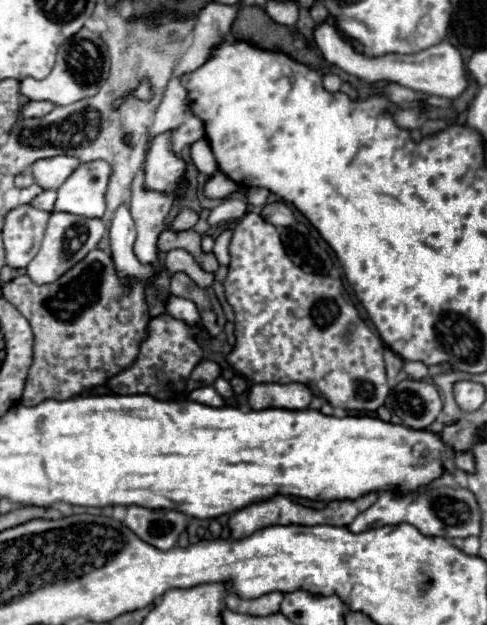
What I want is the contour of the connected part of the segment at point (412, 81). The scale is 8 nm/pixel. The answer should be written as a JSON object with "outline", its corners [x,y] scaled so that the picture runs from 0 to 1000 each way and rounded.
{"outline":[[[661,35],[645,45],[645,67],[657,86],[678,99],[682,106],[694,106],[698,112],[747,128],[747,131],[813,131],[821,138],[838,138],[846,144],[862,144],[875,150],[908,154],[908,157],[936,157],[957,141],[957,118],[953,118],[953,99],[945,83],[924,67],[903,67],[895,74],[883,74],[858,86],[784,86],[784,90],[752,90],[727,80],[719,64],[710,64],[682,38]]]}

